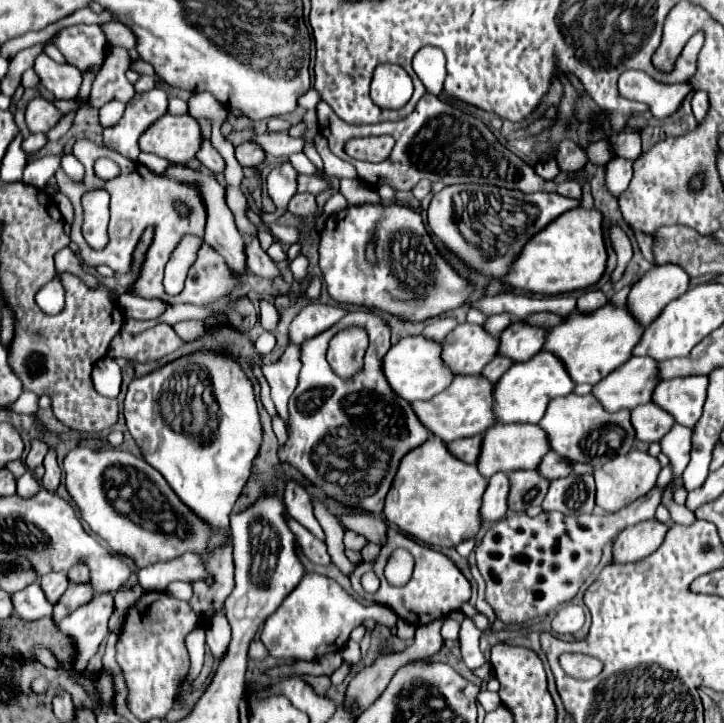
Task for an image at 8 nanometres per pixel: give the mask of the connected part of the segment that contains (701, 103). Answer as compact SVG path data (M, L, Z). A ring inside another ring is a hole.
M696 91L694 97L692 97L692 111L694 111L694 117L696 121L700 123L708 111L708 97L704 91Z

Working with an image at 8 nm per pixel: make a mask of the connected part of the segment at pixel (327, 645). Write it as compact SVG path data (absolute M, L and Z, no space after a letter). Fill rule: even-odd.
M308 573L302 577L298 587L282 601L282 605L266 619L262 629L262 643L266 645L270 657L276 659L302 659L312 661L328 651L344 649L352 629L362 625L366 619L374 619L386 627L396 625L396 613L384 605L362 605L350 597L334 579L322 577L318 573Z

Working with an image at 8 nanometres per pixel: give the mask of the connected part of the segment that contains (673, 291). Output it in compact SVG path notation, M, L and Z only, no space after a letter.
M654 265L632 285L626 307L642 327L648 327L670 301L686 291L688 275L678 265Z

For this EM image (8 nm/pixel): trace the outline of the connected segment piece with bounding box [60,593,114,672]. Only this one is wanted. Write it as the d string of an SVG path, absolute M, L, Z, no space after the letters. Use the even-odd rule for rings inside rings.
M98 595L96 599L84 603L70 617L60 621L60 629L74 641L72 667L77 672L86 669L88 661L96 655L102 639L108 633L108 621L114 611L112 595Z

